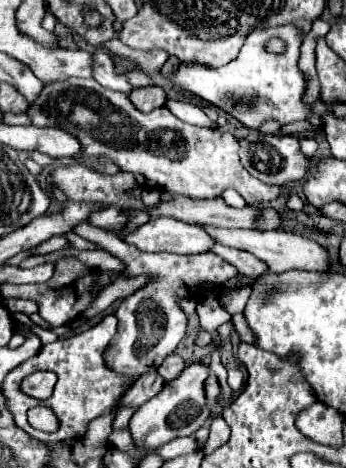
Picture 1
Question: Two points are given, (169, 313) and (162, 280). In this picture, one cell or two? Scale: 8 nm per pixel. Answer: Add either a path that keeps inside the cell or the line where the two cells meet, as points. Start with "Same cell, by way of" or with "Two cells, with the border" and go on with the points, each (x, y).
Same cell, by way of (166, 296)

